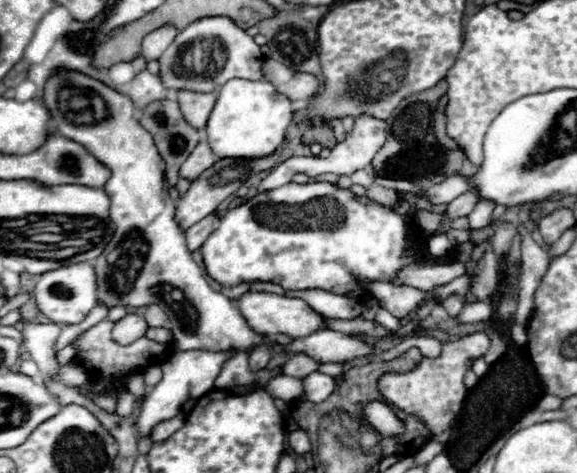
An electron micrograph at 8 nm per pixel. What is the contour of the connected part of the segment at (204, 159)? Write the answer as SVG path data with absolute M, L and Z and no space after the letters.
M199 143L193 153L187 157L187 161L181 165L179 169L179 177L187 179L187 181L195 181L195 177L199 177L205 169L209 169L213 163L217 161L217 157L213 155L213 151L209 149L207 143Z

